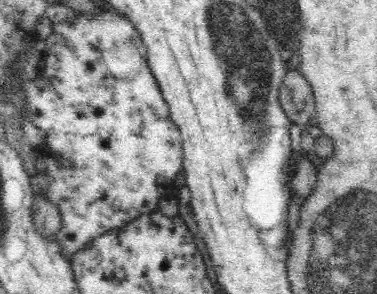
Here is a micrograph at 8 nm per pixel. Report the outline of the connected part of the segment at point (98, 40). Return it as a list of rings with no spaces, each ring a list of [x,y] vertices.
[[[93,9],[90,13],[78,13],[67,22],[54,24],[53,31],[45,39],[44,64],[35,80],[27,79],[24,87],[26,107],[32,123],[44,130],[44,143],[36,148],[35,173],[31,175],[32,195],[42,193],[48,201],[56,205],[61,216],[60,252],[71,262],[79,250],[86,249],[96,237],[108,231],[124,228],[131,220],[140,215],[158,211],[160,198],[173,196],[176,193],[174,180],[176,173],[183,168],[183,148],[180,129],[170,118],[169,108],[163,99],[157,80],[151,73],[148,64],[148,51],[142,42],[140,33],[134,23],[118,10],[108,11]]]

